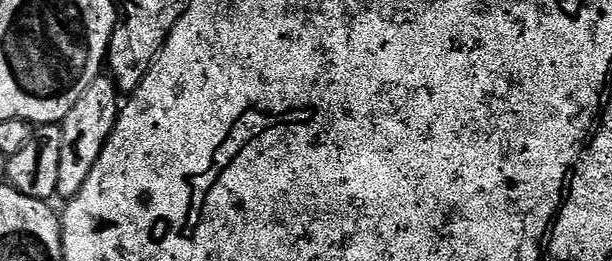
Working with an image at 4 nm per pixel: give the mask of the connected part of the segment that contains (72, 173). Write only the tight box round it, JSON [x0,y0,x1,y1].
[56,74,122,198]

